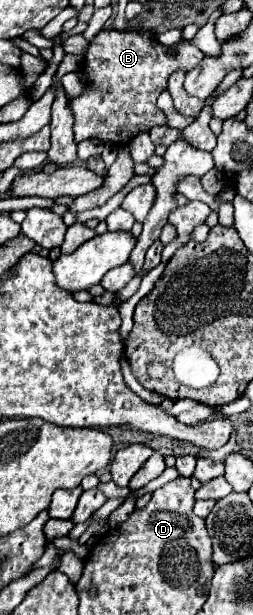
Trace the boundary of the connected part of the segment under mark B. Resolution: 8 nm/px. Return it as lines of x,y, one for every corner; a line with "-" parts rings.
108,28
100,30
84,56
86,88
78,98
70,100
76,118
76,142
86,138
100,138
104,142
114,142
116,146
126,146
136,134
148,132
152,126
166,124
166,116
158,110
156,100
166,88
168,76
174,70
188,72
204,58
204,54
188,42
180,42
174,48
178,56
170,56
168,46
154,38
142,34
138,36
136,32
118,32

